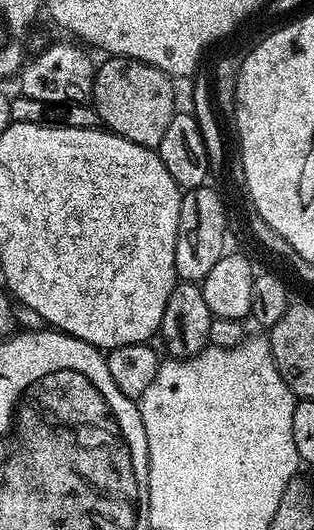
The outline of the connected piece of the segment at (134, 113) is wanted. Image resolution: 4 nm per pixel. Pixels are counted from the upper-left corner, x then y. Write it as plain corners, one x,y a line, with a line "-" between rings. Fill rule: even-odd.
109,56
104,60
105,63
97,66
91,99
91,105
101,117
104,129
112,130
113,133
140,146
157,147
175,113
174,83
169,75
164,74
157,66
134,58

